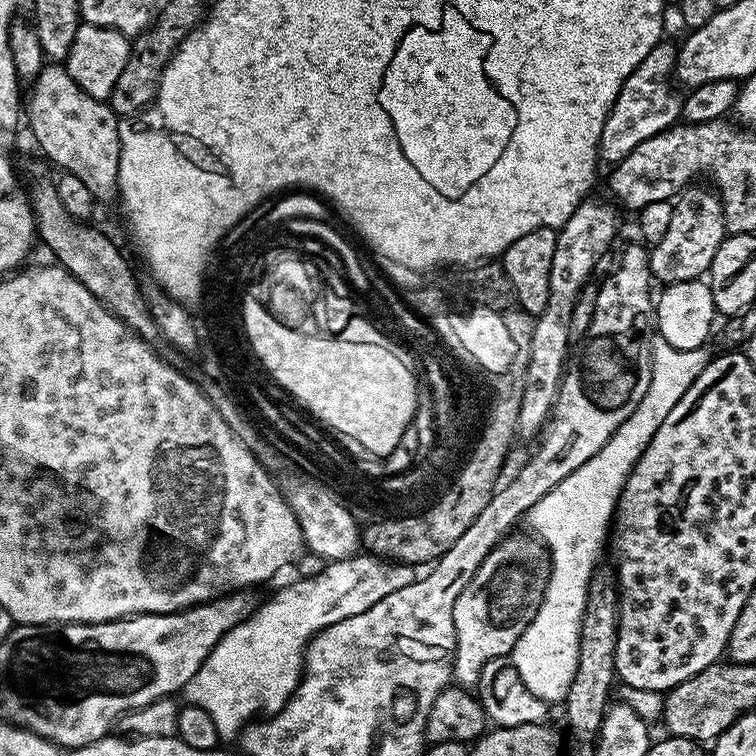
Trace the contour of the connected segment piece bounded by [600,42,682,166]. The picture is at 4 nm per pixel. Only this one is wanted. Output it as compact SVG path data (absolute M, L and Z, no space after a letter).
M661 42L642 58L642 62L624 80L622 90L606 118L606 126L602 126L600 139L600 160L615 166L622 158L638 146L638 142L646 142L646 138L654 138L654 134L665 132L681 119L681 97L676 97L676 92L664 79L673 75L676 67L675 47L671 48L667 42Z

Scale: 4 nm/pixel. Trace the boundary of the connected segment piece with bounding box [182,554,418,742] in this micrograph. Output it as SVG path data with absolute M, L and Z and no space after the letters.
M357 554L344 560L331 561L321 572L286 585L269 604L261 603L252 615L231 628L218 642L218 646L214 646L206 662L202 662L198 674L194 674L194 678L190 678L188 685L182 689L182 696L185 696L183 699L194 706L202 706L202 710L210 714L214 726L218 726L221 741L235 741L253 719L251 716L255 712L265 708L268 714L275 714L284 709L284 703L294 695L300 684L300 677L304 674L304 652L313 636L326 630L326 626L334 626L334 622L342 622L342 618L362 614L362 610L370 610L374 602L382 602L386 594L403 590L417 578L418 572L413 565L381 560L371 554Z

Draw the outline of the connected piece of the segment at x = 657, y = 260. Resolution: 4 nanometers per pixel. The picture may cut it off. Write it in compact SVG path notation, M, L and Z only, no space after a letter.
M689 186L675 197L670 230L666 230L662 242L651 245L648 257L651 275L657 281L660 279L661 285L701 279L714 262L718 246L724 241L724 207L720 204L719 196L707 187L696 187L700 186Z

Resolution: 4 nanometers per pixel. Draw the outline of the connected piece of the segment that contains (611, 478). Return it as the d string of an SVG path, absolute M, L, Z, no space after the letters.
M656 338L651 341L652 377L646 389L645 397L637 404L637 408L614 430L612 437L590 458L590 462L582 462L574 474L562 478L550 494L546 494L529 510L526 523L533 528L535 535L539 537L545 548L548 549L550 567L548 570L548 585L544 590L544 597L538 606L538 614L522 630L516 645L512 647L510 659L513 666L518 670L518 678L526 682L526 690L534 694L539 700L549 706L559 705L568 696L570 682L574 682L574 674L578 670L578 650L580 649L580 631L582 630L582 618L586 610L586 598L588 597L588 584L592 581L592 573L597 569L596 558L600 554L600 547L604 544L604 538L609 537L610 525L616 514L616 505L620 502L620 494L624 490L624 484L628 481L628 475L632 468L640 460L640 456L646 450L646 446L654 438L658 426L678 406L678 398L690 390L694 379L705 369L706 364L712 358L709 347L698 350L678 350L670 346L670 342Z

